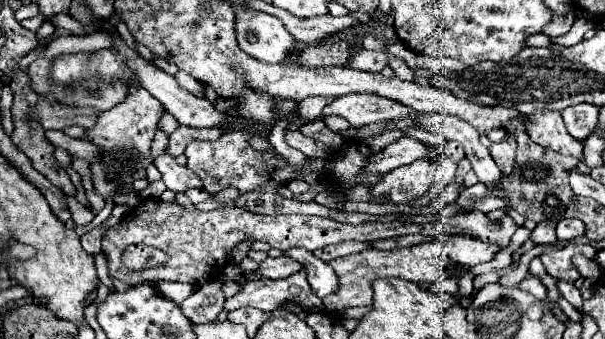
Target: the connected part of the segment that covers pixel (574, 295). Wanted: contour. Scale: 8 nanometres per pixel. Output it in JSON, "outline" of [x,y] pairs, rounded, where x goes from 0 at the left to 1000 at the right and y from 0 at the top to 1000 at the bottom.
{"outline":[[[924,829],[921,835],[921,847],[924,847],[924,858],[927,858],[927,870],[954,912],[954,917],[960,917],[964,912],[964,882],[960,882],[960,858],[947,841],[947,835],[934,835],[934,829]]]}

